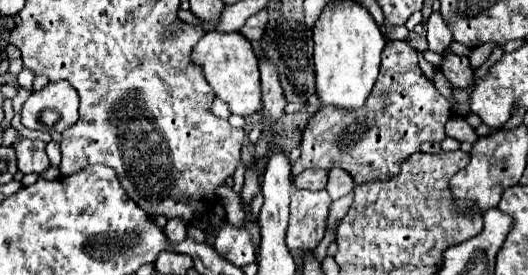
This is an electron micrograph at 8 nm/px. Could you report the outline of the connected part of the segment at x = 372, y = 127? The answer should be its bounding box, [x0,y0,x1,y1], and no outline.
[293,41,451,185]

